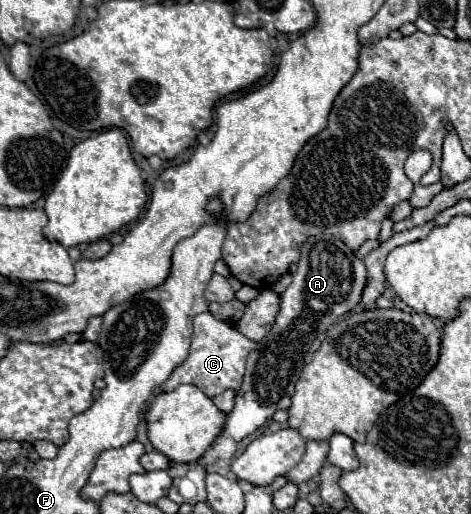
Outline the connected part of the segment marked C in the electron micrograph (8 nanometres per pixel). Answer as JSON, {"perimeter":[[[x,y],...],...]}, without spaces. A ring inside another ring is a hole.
{"perimeter":[[[209,311],[197,315],[193,319],[193,343],[189,357],[183,365],[179,365],[171,377],[161,385],[161,391],[173,391],[181,383],[191,383],[199,387],[207,397],[217,397],[227,389],[233,389],[235,393],[241,389],[243,373],[245,373],[245,357],[257,347],[255,341],[241,335],[231,323],[215,319]]]}

